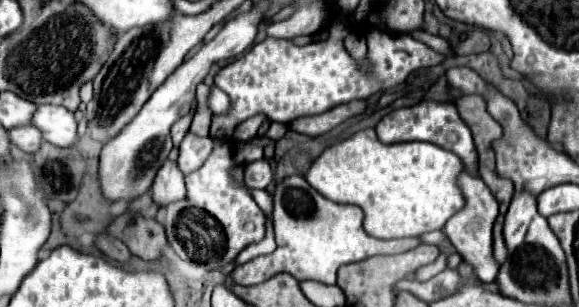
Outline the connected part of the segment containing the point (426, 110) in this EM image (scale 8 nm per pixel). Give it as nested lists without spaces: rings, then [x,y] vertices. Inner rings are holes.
[[[424,100],[412,108],[400,108],[394,110],[390,114],[386,114],[378,126],[376,126],[378,138],[384,144],[396,144],[396,142],[406,142],[406,140],[424,140],[424,142],[432,142],[438,144],[446,150],[452,150],[454,154],[458,154],[466,166],[466,172],[470,172],[472,176],[478,176],[478,154],[472,142],[472,134],[470,128],[464,124],[464,120],[458,116],[458,110],[452,102],[432,102],[432,100]]]

